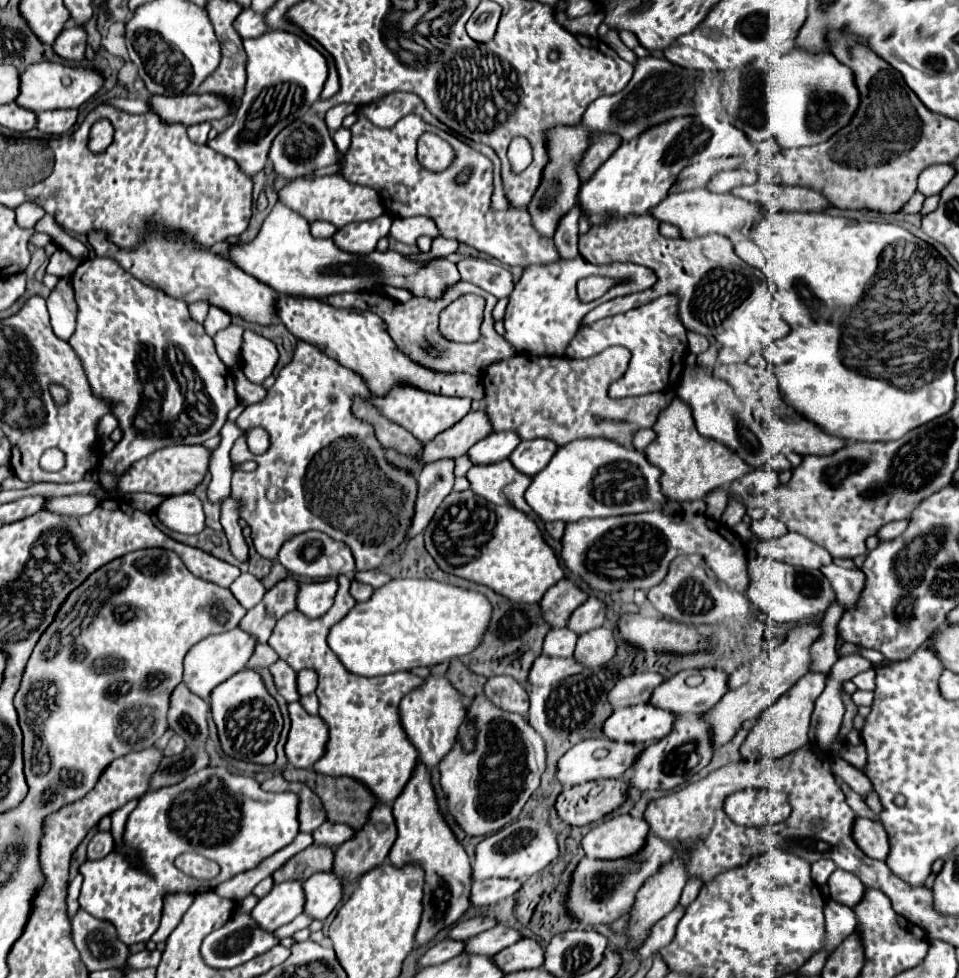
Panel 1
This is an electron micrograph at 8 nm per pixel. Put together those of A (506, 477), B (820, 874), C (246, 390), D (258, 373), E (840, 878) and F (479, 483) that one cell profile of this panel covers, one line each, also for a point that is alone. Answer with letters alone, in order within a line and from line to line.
A F
B
C
D
E

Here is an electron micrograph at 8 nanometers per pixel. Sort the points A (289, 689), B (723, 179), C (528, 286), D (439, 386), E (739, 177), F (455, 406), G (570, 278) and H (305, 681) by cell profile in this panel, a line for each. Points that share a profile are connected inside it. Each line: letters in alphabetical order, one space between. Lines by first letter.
A
B E
C G
D
F
H

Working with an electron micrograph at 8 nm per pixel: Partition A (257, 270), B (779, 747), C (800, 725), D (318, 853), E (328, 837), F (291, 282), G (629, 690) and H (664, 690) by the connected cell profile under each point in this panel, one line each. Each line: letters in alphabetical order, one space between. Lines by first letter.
A F
B C
D
E
G
H

